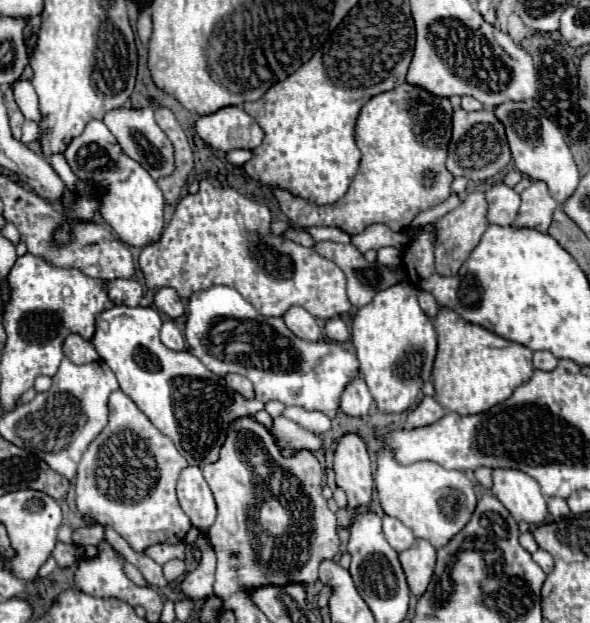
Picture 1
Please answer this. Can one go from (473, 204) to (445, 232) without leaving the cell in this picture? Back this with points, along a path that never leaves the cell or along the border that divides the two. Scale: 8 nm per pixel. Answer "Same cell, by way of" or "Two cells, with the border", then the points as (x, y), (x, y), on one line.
Same cell, by way of (453, 229)

